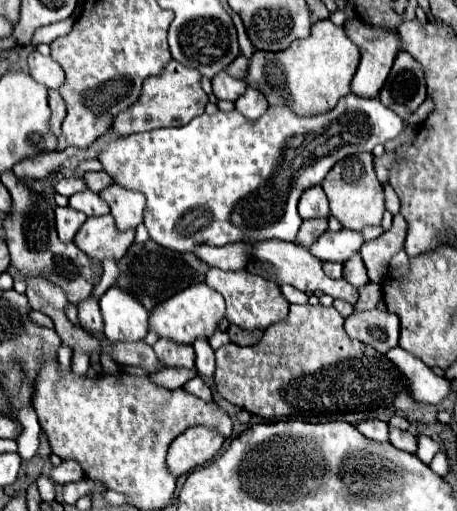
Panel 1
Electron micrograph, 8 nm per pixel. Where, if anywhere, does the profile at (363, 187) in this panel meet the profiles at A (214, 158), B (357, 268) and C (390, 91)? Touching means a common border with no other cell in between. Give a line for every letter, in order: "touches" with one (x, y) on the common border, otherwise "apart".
A: touches (341, 160)
B: apart
C: apart

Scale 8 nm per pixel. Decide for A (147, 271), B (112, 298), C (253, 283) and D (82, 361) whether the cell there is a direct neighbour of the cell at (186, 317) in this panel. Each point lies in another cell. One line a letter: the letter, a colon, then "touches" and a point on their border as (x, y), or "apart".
A: touches (176, 293)
B: touches (148, 321)
C: touches (220, 294)
D: apart

